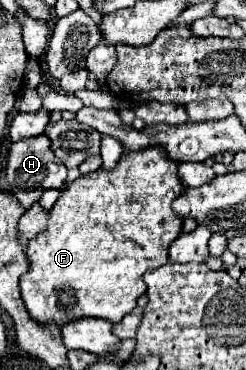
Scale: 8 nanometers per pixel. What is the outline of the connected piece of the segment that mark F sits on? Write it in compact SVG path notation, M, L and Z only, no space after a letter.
M158 148L146 152L128 152L118 162L118 168L78 176L50 210L46 232L28 242L26 254L30 258L28 272L20 278L22 300L28 314L38 324L64 326L80 318L106 318L118 322L126 312L136 308L136 300L146 292L142 274L156 270L168 262L168 246L178 238L182 220L172 212L172 200L182 192L178 180L178 162L170 160Z

